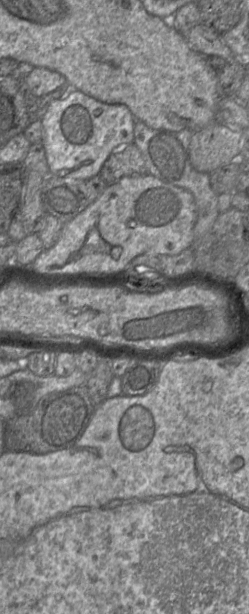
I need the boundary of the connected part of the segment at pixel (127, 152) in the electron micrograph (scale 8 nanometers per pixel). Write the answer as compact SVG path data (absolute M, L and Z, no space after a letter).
M131 143L115 150L105 161L99 175L111 184L125 176L145 173L145 159L138 147Z

